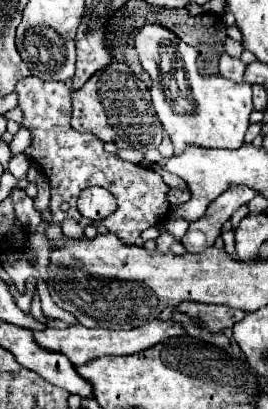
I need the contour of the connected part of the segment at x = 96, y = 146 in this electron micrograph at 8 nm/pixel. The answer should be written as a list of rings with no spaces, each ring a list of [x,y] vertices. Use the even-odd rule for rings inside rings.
[[[35,75],[17,83],[17,97],[19,109],[23,111],[21,127],[29,129],[31,145],[25,149],[25,155],[39,163],[43,173],[51,185],[51,213],[57,223],[63,219],[73,217],[78,224],[85,228],[89,225],[96,226],[93,222],[83,217],[76,205],[79,193],[85,187],[105,187],[117,199],[117,211],[107,217],[107,229],[115,233],[123,243],[133,245],[135,239],[149,227],[159,225],[167,219],[169,203],[167,193],[169,187],[163,183],[161,175],[153,169],[133,165],[123,161],[103,149],[103,141],[89,133],[77,133],[71,129],[71,87],[63,81],[41,81]]]

